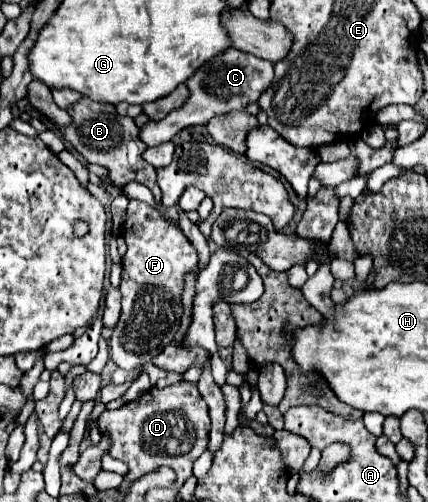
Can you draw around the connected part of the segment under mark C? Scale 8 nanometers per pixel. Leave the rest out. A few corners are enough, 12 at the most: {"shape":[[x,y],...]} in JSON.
{"shape":[[228,47],[186,81],[190,97],[142,125],[148,147],[246,109],[272,83],[270,61]]}

